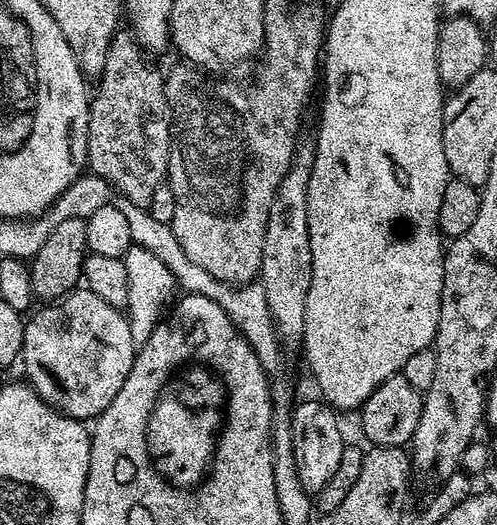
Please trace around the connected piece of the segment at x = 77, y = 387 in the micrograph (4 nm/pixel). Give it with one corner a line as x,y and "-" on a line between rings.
86,287
69,292
57,303
45,307
47,309
40,310
31,321
27,320
22,330
20,362
26,368
25,380
46,402
67,416
81,421
88,420
88,417
97,418
115,398
120,387
124,387
124,379
128,379
128,371
134,366
136,346
130,322
123,310
113,309
100,299
100,295

